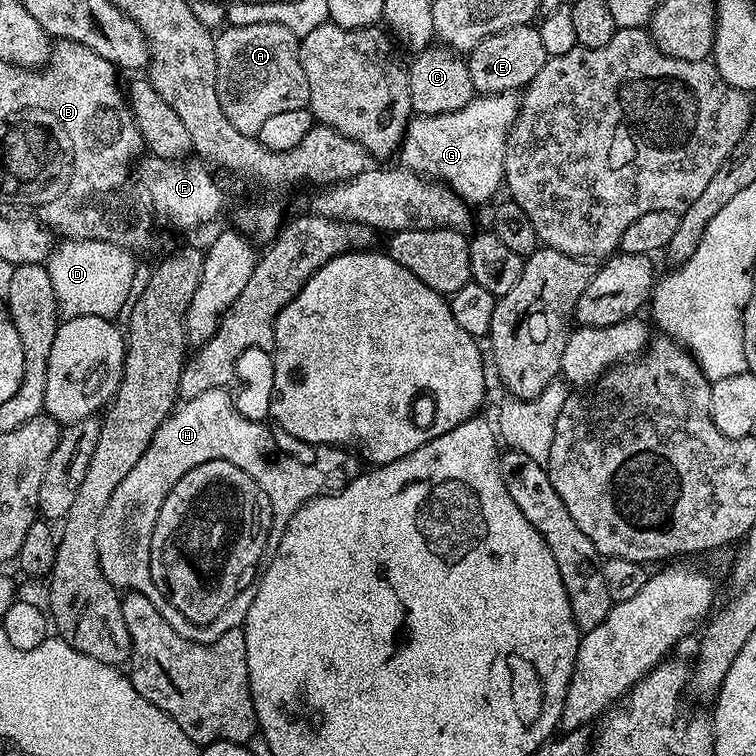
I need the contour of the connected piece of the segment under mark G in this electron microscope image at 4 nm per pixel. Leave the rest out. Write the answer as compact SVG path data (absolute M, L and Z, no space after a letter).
M520 92L477 94L466 106L462 106L462 110L454 110L450 114L413 115L408 121L408 128L404 131L404 140L398 149L398 157L400 156L401 160L399 163L407 171L416 173L417 176L423 176L451 188L469 206L486 203L504 184L504 159L508 135L516 120L516 115L520 112L521 99Z

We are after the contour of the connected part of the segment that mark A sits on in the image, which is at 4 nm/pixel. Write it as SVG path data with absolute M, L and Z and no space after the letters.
M285 26L225 27L216 36L216 61L218 102L222 105L222 114L230 118L230 126L234 126L234 130L256 136L266 123L266 118L282 114L282 110L308 108L310 86L302 70L300 45L296 36Z

